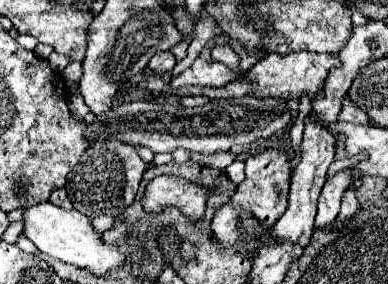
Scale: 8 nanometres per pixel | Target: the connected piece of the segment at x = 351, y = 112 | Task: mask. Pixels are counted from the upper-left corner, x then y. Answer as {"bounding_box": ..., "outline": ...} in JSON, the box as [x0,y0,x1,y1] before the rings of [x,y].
{"bounding_box":[338,97,368,125],"outline":[[[348,97],[342,103],[344,105],[342,105],[342,113],[338,115],[338,121],[350,121],[350,123],[358,123],[358,125],[366,125],[368,123],[368,113],[358,109],[358,107],[354,107]]]}

